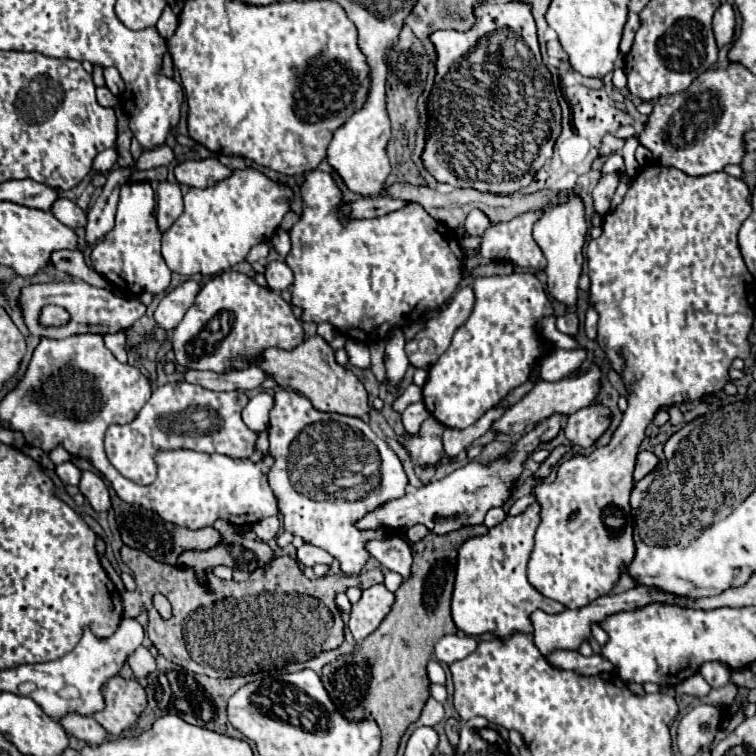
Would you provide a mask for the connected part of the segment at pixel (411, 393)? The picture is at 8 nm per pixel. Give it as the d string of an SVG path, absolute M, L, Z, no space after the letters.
M410 384L402 394L398 394L398 398L394 400L392 408L396 412L402 412L406 406L410 406L412 402L418 402L418 400L422 400L422 388L418 388L416 384Z

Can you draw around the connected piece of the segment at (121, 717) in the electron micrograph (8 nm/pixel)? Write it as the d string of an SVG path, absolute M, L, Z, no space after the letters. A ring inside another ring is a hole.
M114 676L106 684L104 700L106 708L96 712L94 718L112 736L120 736L126 728L130 728L148 706L144 686L138 680L124 680L120 676Z

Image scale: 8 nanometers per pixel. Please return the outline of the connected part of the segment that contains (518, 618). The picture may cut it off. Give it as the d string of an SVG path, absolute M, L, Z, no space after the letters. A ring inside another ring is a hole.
M534 502L522 514L506 516L506 520L496 524L494 528L490 528L488 534L468 538L458 548L456 582L454 582L454 594L452 594L452 618L454 618L454 624L468 636L480 636L480 634L490 632L496 638L506 640L508 636L512 636L516 632L530 634L532 632L530 614L534 610L544 610L548 614L556 614L556 612L564 610L562 604L558 604L556 600L550 600L550 598L542 596L538 590L534 590L534 586L526 578L526 564L528 564L532 548L534 548L534 532L536 532L538 522L540 522L540 506Z

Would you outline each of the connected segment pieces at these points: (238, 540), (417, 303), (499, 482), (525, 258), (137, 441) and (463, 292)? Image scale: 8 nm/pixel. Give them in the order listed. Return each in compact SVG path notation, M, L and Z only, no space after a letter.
M218 520L218 532L220 544L216 544L216 548L210 548L208 552L182 552L178 556L178 564L184 568L194 568L198 572L198 578L204 578L202 574L218 564L252 572L274 558L268 544L246 538L244 534L236 532L234 526L226 520Z
M320 170L310 172L300 190L304 210L300 222L290 230L292 250L286 264L294 272L292 304L304 310L302 320L316 324L328 322L346 338L374 344L388 340L396 328L404 328L426 312L440 308L456 292L466 268L466 254L456 232L444 222L434 220L420 204L408 202L400 212L390 212L380 218L346 220L340 216L342 192L330 174Z
M552 416L552 418L544 420L542 424L538 424L532 432L524 434L516 442L514 454L510 458L496 460L490 466L468 462L466 466L454 470L446 478L418 488L416 494L406 494L402 498L390 500L390 502L382 504L380 508L368 512L368 516L364 516L356 522L356 528L360 528L360 530L390 530L390 532L400 530L400 532L406 532L414 524L424 524L434 534L448 534L448 532L458 530L458 528L468 526L468 524L472 524L472 526L482 524L484 514L486 514L488 508L502 506L508 500L510 486L520 476L524 458L530 452L534 452L540 442L548 442L558 434L558 430L562 428L562 418L564 416Z
M540 210L520 214L502 224L494 224L484 232L478 254L490 262L512 262L518 268L546 268L546 258L532 238L532 224L538 218Z
M168 382L164 386L158 386L150 400L144 404L144 408L138 412L138 416L128 422L126 426L110 426L106 432L106 454L108 460L114 464L114 468L124 474L126 478L138 482L138 484L150 484L154 482L156 476L156 452L162 450L194 450L194 452L204 452L204 454L222 454L222 456L232 456L232 458L248 458L254 454L254 442L256 442L256 432L248 430L246 424L240 418L242 408L248 404L248 398L242 390L234 392L212 392L196 384L188 382Z
M472 286L458 288L452 302L426 322L426 328L406 344L406 354L412 366L428 370L450 346L454 332L468 320L474 308Z

